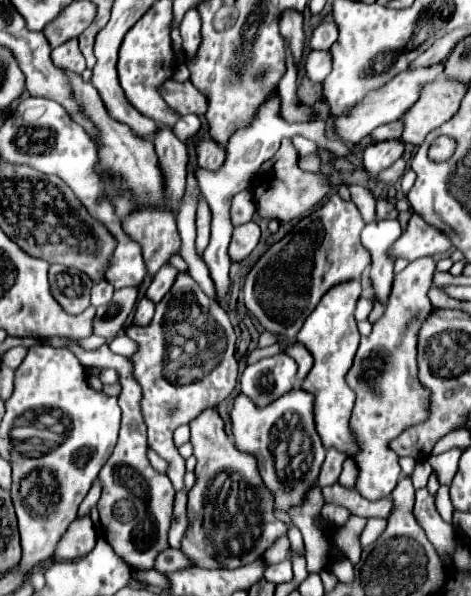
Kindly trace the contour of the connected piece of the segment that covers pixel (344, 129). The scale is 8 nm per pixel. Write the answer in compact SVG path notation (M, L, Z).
M439 63L435 67L421 67L421 69L415 69L415 71L403 71L397 77L393 77L391 81L387 81L383 87L377 87L377 89L369 91L347 113L333 115L333 131L335 131L335 135L339 135L343 141L349 141L349 143L355 145L363 137L367 137L375 127L391 123L391 121L397 121L405 113L405 109L409 109L417 101L421 85L425 81L433 81L433 79L441 77L441 65L443 63Z

